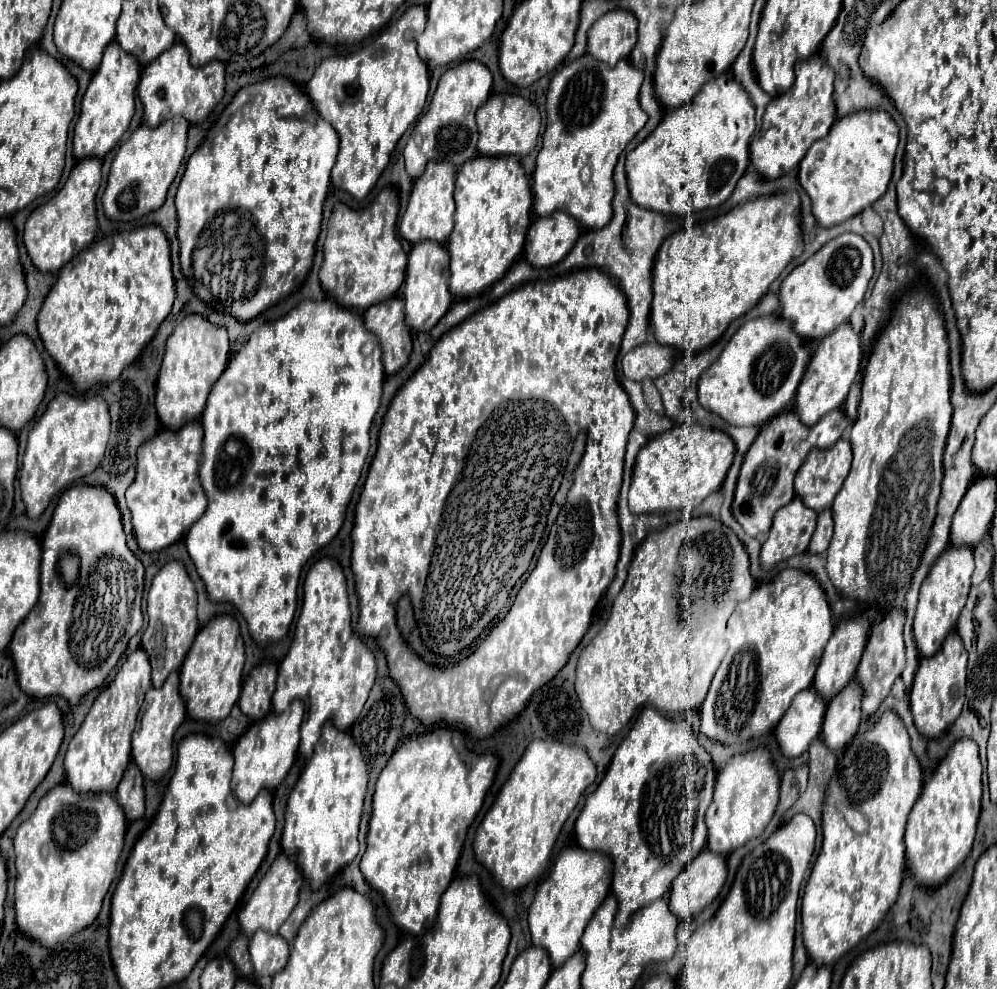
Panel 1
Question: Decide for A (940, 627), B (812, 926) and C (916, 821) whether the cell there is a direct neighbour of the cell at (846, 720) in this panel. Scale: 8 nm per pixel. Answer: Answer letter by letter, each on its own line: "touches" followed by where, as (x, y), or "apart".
A: apart
B: touches (848, 743)
C: apart

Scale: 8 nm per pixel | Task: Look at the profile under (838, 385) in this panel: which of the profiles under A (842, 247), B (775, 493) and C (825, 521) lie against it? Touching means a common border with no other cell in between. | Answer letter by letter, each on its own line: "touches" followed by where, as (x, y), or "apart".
A: touches (832, 331)
B: touches (818, 419)
C: apart

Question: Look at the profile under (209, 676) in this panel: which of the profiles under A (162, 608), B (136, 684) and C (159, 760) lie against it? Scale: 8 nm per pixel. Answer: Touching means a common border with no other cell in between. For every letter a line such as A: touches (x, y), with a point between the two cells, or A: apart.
A: touches (189, 648)
B: apart
C: touches (181, 696)

